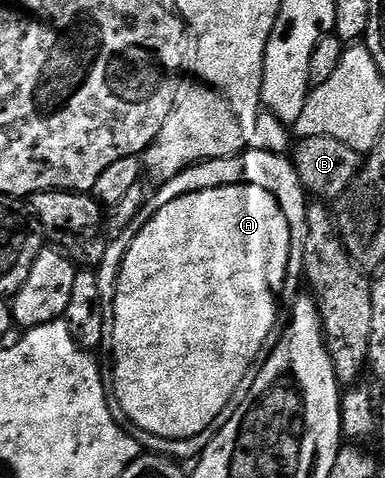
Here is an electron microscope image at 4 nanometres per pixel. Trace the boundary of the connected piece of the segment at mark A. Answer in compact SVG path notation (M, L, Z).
M262 187L207 189L187 193L174 199L174 203L166 203L166 207L159 209L148 220L126 251L124 262L120 265L120 277L116 280L116 298L110 306L110 341L112 337L110 389L114 394L115 404L126 410L131 424L142 427L142 431L150 431L150 435L158 435L162 439L185 441L194 435L202 435L202 431L213 428L225 416L230 395L234 395L238 383L242 383L242 375L246 375L246 371L250 371L250 367L257 364L258 358L269 344L268 336L276 325L278 294L286 279L286 263L289 259L290 227L286 224L286 215L282 215L282 207L278 207L274 195L270 195L270 191L262 191Z

